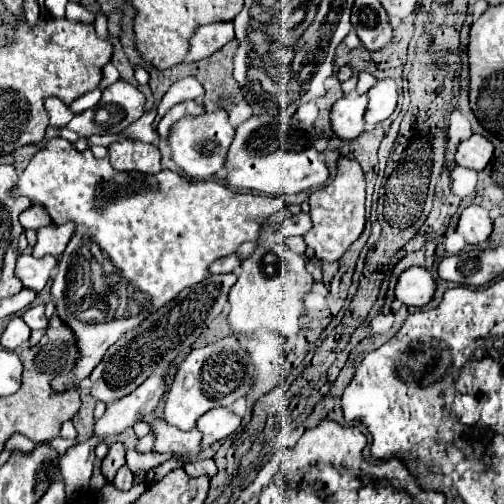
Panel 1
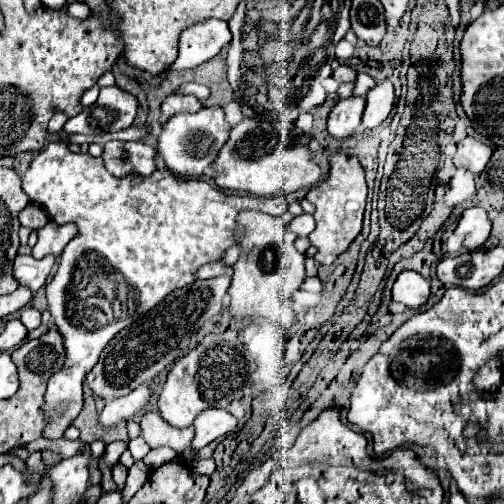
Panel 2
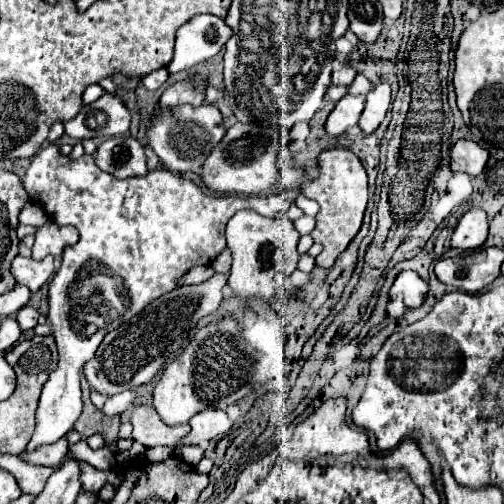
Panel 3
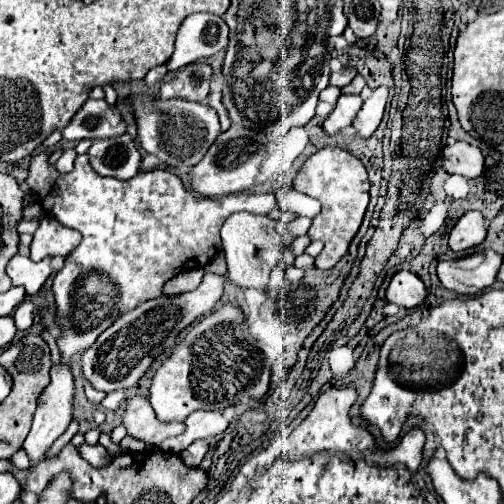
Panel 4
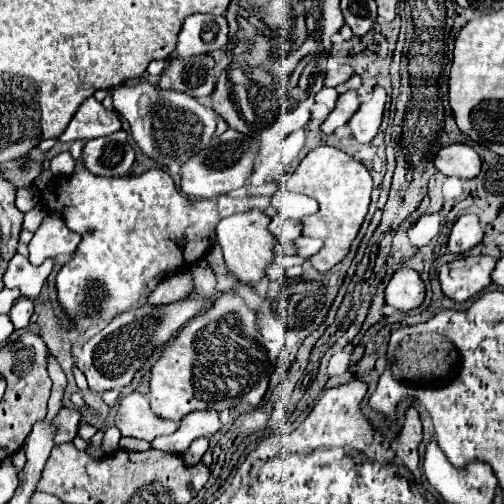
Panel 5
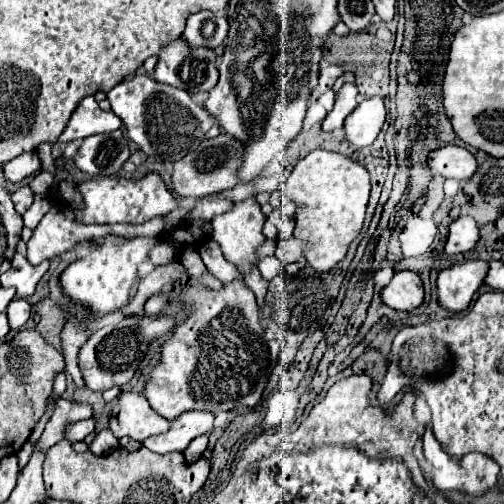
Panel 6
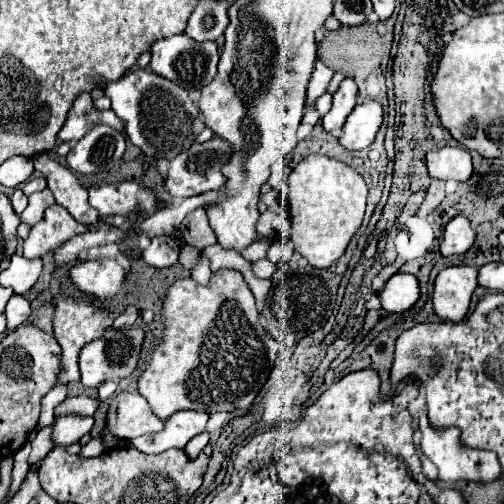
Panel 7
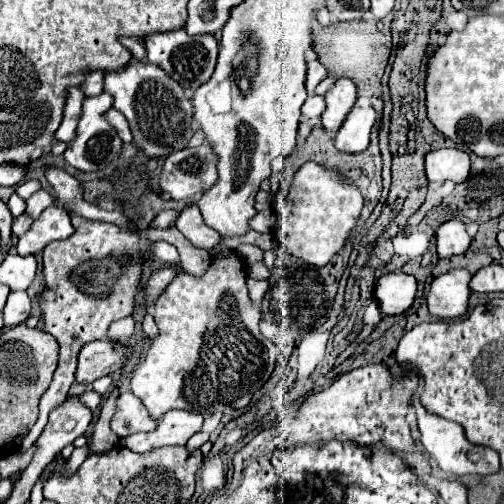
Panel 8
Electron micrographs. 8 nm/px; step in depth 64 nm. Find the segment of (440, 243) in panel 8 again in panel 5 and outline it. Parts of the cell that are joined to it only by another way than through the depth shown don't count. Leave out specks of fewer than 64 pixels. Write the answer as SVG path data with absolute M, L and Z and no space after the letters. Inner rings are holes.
M464 214L452 226L452 232L448 238L448 250L454 254L468 252L470 248L474 248L482 240L482 236L484 236L484 230L480 226L478 216Z

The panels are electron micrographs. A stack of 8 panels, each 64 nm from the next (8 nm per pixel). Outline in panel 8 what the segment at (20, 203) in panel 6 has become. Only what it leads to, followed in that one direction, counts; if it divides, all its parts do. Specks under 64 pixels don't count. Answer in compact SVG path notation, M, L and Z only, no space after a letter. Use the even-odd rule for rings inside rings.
M13 193L7 203L13 217L18 217L26 209L26 202L21 199L16 193Z

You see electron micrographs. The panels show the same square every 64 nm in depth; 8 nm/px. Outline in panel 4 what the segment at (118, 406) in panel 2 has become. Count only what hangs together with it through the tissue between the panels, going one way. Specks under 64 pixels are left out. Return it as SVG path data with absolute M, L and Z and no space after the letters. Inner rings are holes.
M124 390L110 392L110 394L106 394L106 398L102 400L102 406L108 408L108 410L116 410L124 398L126 398L126 396L124 396Z

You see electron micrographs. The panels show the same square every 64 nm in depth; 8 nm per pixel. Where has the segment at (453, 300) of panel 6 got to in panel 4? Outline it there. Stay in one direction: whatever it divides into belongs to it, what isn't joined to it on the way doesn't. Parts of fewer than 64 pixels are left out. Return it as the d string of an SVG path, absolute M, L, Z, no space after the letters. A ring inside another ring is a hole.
M486 250L480 256L472 256L472 262L470 258L440 262L438 278L446 290L458 296L474 296L494 284L500 264L502 256L492 250Z

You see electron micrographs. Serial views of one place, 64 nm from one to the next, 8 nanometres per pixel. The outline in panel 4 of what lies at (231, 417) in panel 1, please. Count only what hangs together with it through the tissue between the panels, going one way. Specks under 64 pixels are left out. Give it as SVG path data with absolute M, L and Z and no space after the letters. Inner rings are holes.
M196 410L184 420L186 430L180 436L168 438L158 444L160 450L180 454L184 448L188 448L194 440L218 436L228 428L228 420L218 410Z

